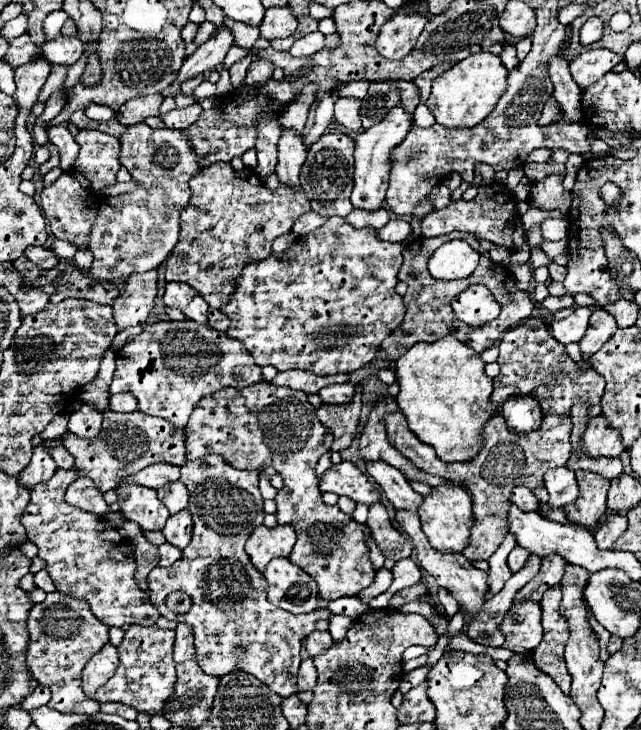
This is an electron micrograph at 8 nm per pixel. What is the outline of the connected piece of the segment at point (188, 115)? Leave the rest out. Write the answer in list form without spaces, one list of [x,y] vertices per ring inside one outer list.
[[[198,103],[186,107],[186,109],[174,109],[166,115],[160,115],[160,119],[164,121],[166,127],[176,127],[176,129],[186,129],[190,127],[194,121],[198,121],[198,117],[202,115],[202,107]]]

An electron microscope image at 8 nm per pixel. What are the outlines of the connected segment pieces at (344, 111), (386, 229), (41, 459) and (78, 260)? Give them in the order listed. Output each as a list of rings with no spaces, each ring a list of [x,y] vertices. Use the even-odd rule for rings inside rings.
[[[338,99],[334,105],[334,119],[348,127],[350,131],[358,133],[362,129],[362,121],[360,121],[360,101],[358,99]]]
[[[390,219],[382,229],[378,229],[378,237],[382,237],[384,241],[404,241],[410,235],[410,223],[404,219]]]
[[[48,441],[40,443],[38,447],[34,447],[34,453],[32,453],[30,463],[18,475],[18,479],[22,481],[22,485],[26,485],[28,489],[32,489],[40,481],[50,479],[52,473],[56,471],[56,461],[52,459],[48,447],[50,447]]]
[[[76,251],[74,265],[78,265],[78,269],[82,269],[84,273],[88,273],[88,269],[92,265],[92,253],[90,251]]]

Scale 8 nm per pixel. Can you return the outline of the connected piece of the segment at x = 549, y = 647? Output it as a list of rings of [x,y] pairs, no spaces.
[[[554,585],[544,593],[540,601],[544,637],[538,649],[530,651],[530,659],[540,671],[550,675],[558,683],[558,687],[568,695],[570,673],[564,665],[564,647],[568,643],[570,631],[568,631],[568,621],[564,621],[560,613],[560,601],[562,601],[562,585]]]

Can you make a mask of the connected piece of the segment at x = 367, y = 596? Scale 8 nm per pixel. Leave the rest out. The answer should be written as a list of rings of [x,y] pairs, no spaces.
[[[380,569],[378,573],[376,573],[376,579],[374,579],[374,583],[370,585],[370,587],[366,587],[366,589],[362,589],[360,593],[358,593],[358,597],[364,601],[367,605],[369,602],[385,592],[393,581],[393,575],[388,571],[388,569]]]

